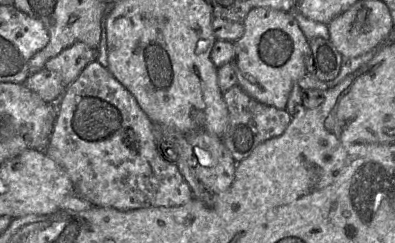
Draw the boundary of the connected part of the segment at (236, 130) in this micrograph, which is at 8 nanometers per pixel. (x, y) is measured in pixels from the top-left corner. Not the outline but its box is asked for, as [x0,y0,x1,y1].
[221,85,292,163]

